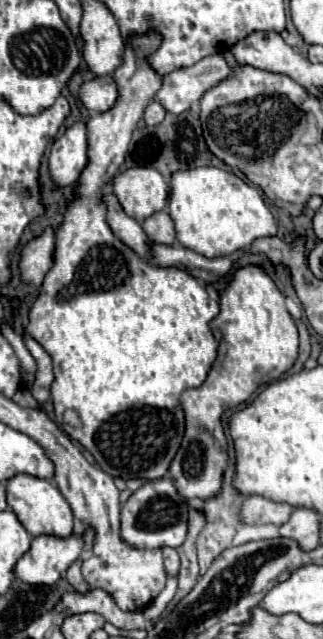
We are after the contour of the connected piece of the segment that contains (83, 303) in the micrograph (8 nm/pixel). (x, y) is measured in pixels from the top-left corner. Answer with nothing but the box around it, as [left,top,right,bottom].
[28,31,220,479]

